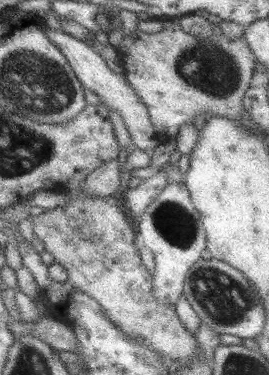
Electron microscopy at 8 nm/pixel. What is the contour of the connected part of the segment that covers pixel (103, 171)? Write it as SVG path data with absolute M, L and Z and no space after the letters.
M117 160L106 161L86 175L81 189L89 197L114 197L120 189L120 177Z

